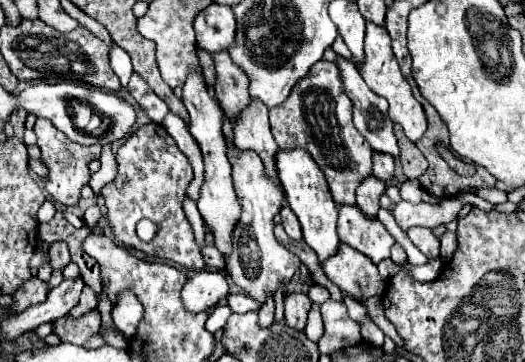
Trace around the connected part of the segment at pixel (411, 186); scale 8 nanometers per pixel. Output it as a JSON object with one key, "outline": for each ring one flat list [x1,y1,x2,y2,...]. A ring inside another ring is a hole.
{"outline":[[406,180,402,184,402,188,400,188,400,194,402,194,402,200,412,202,412,204,418,204,418,202,422,202,424,188,418,184,418,180]]}

